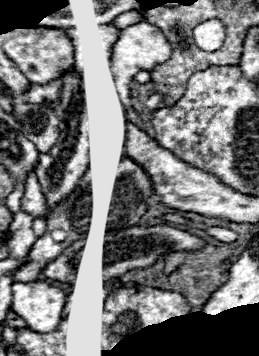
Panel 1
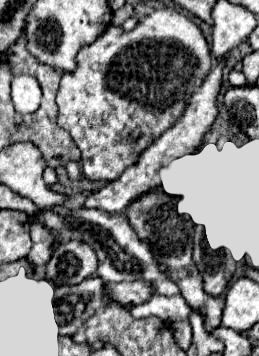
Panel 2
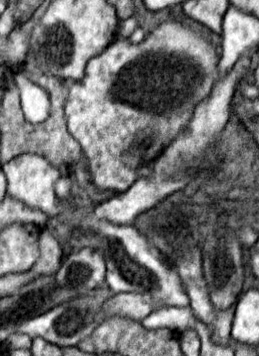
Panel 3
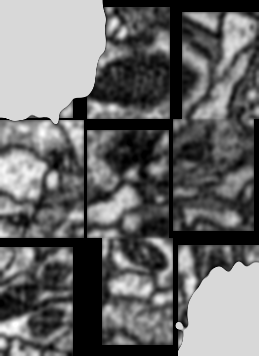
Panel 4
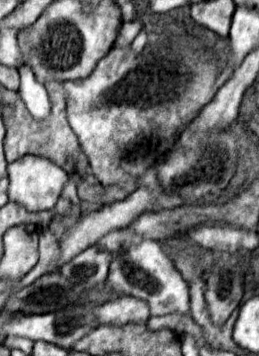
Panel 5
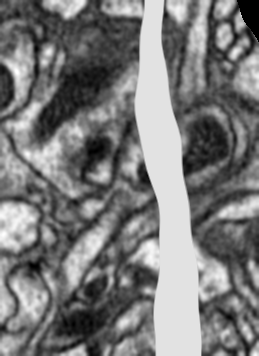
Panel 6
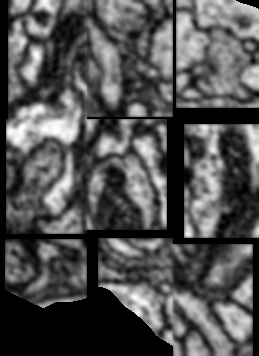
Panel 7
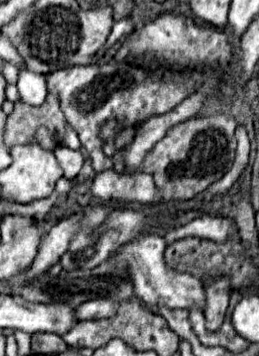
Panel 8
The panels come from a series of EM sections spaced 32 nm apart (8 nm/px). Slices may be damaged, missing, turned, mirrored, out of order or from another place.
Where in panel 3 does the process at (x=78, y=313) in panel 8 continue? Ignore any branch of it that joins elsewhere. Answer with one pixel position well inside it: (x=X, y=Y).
(x=137, y=306)

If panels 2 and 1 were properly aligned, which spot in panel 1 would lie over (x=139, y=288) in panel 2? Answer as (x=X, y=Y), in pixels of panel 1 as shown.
(x=34, y=197)

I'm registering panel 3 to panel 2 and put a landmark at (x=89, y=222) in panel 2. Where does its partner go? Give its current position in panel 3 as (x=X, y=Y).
(x=99, y=232)

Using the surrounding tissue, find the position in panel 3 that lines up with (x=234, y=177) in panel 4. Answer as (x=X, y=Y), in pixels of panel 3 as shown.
(x=249, y=194)

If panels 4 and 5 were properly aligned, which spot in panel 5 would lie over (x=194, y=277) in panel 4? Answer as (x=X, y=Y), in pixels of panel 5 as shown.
(x=202, y=283)

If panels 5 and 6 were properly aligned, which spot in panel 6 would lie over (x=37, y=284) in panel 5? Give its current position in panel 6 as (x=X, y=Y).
(x=59, y=318)

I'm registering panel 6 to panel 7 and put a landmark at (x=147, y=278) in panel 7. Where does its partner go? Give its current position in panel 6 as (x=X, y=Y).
(x=239, y=88)

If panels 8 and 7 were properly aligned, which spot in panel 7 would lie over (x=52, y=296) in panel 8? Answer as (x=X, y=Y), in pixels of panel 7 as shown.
(x=62, y=23)

